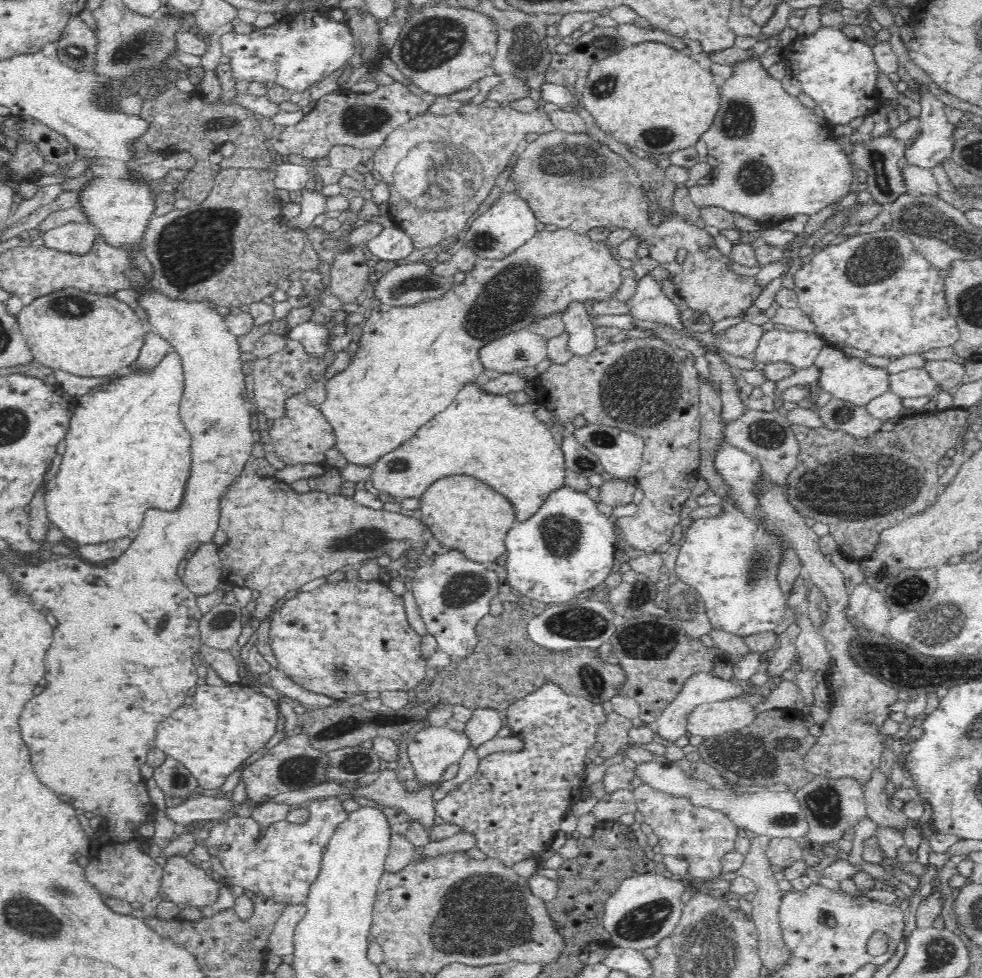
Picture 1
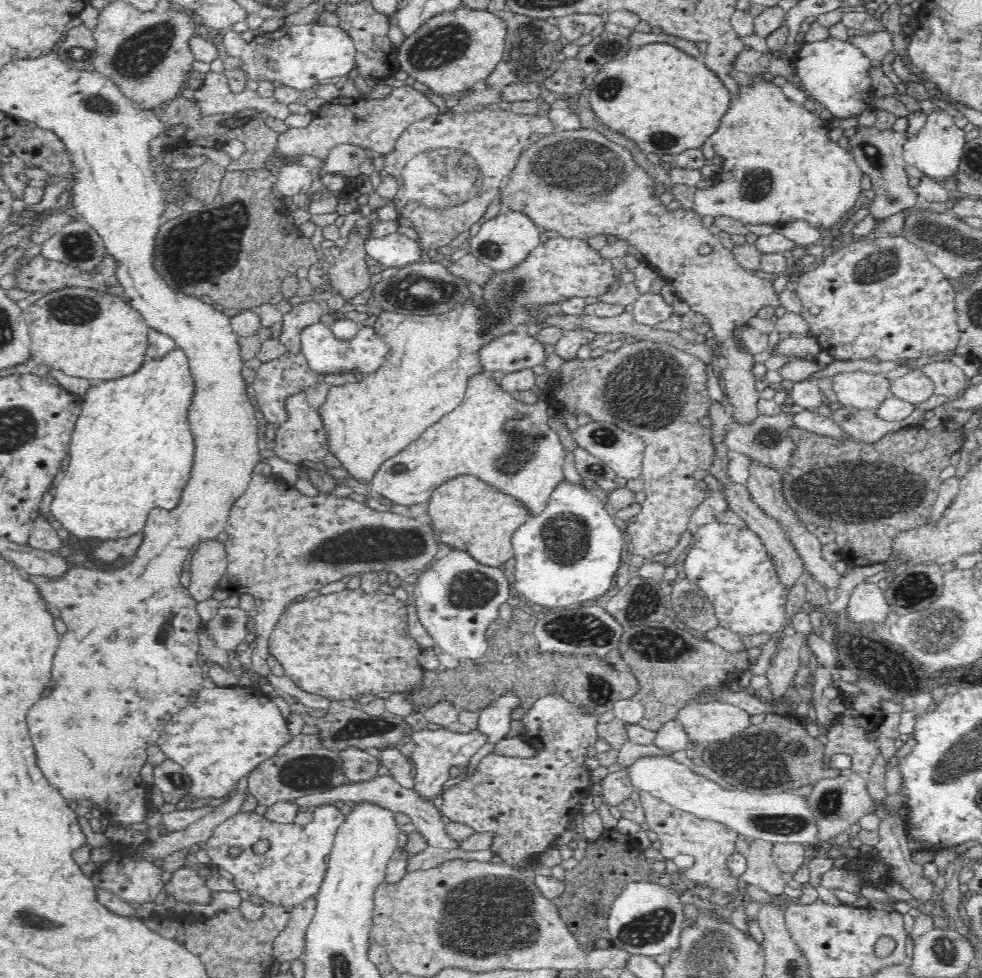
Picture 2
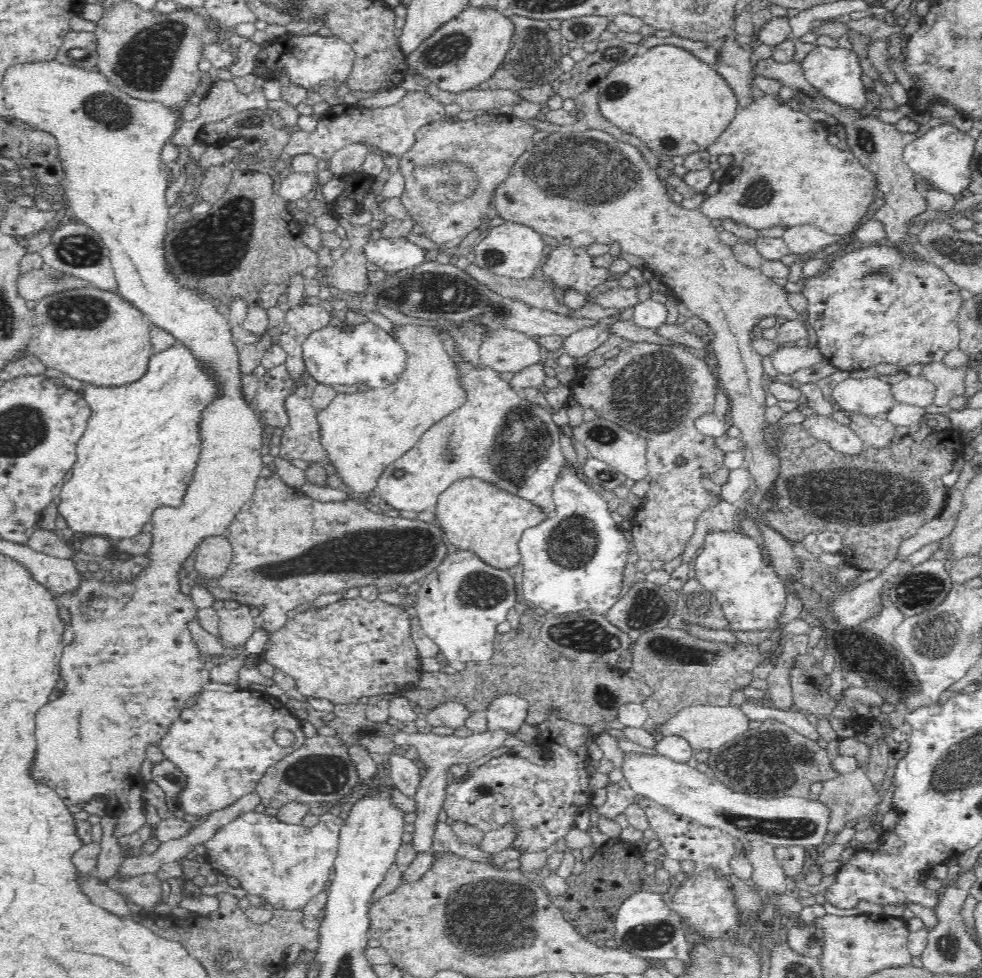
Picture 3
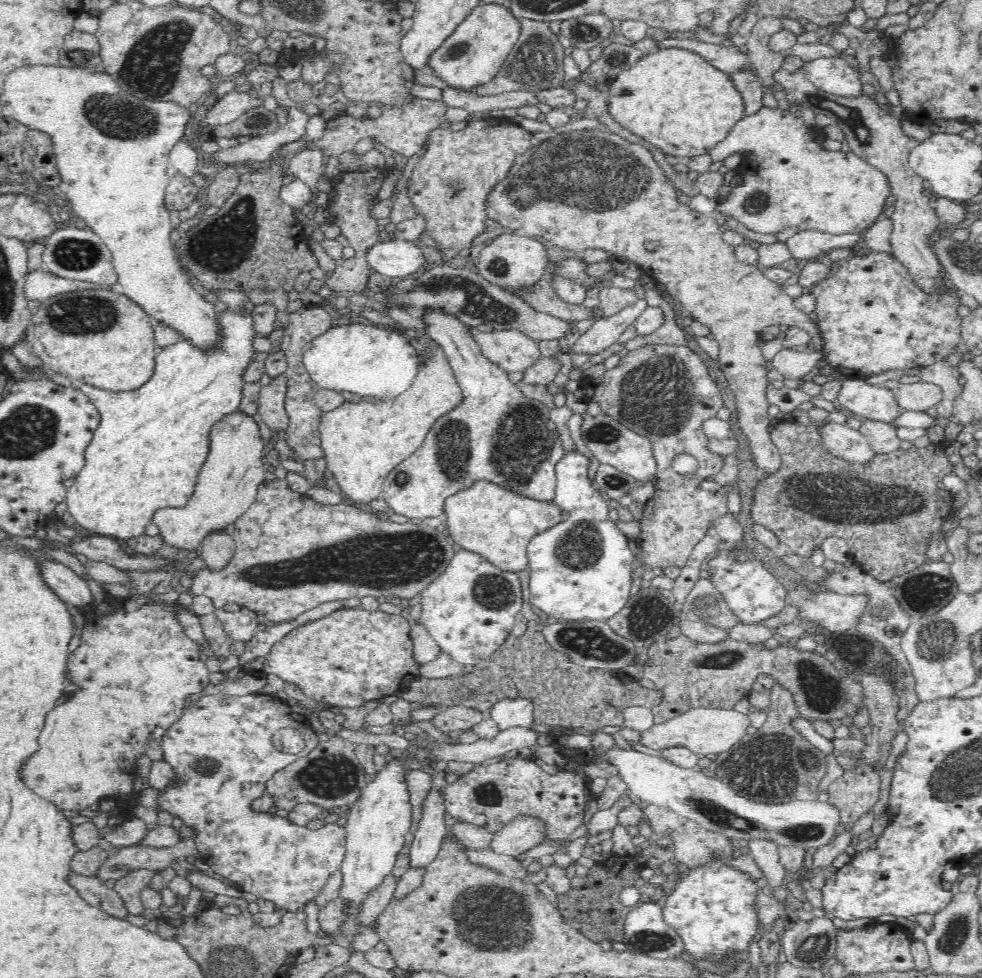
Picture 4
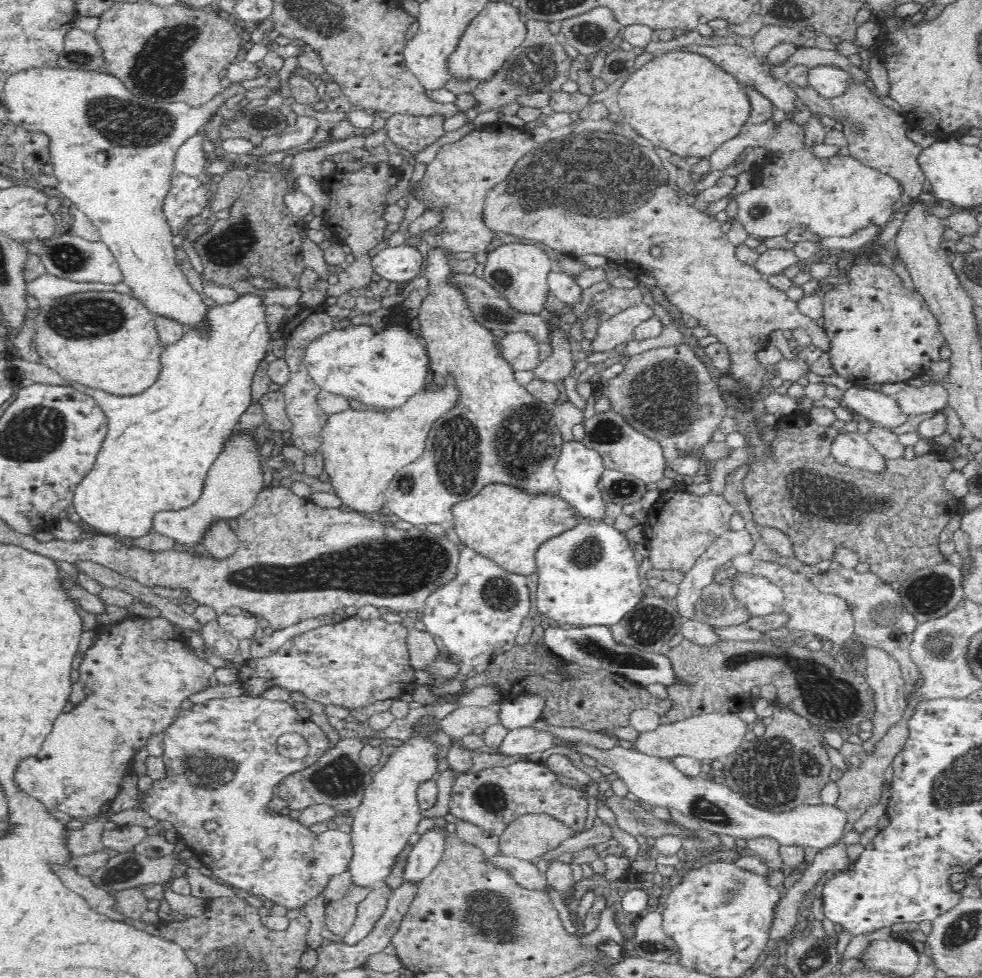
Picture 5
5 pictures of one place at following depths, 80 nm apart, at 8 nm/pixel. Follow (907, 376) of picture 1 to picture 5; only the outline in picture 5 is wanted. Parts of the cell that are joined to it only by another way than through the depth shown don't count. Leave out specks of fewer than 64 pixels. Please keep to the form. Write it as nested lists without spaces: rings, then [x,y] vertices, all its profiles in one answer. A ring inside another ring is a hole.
[[[926,382],[924,386],[906,385],[894,397],[906,415],[918,415],[942,410],[949,394],[944,385]]]

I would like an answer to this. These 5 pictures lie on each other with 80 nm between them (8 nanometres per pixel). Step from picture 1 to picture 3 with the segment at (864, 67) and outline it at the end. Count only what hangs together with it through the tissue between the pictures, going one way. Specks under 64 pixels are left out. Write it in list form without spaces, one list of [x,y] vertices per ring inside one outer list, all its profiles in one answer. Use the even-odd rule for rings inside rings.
[[[817,45],[802,60],[803,76],[806,83],[830,100],[830,103],[861,111],[868,102],[868,96],[866,96],[868,82],[860,66],[861,60],[864,59],[850,48]]]

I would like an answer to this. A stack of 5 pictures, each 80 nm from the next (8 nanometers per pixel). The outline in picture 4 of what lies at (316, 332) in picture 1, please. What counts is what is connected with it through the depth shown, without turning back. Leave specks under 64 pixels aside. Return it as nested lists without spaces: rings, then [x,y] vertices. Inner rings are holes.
[[[349,323],[327,328],[323,333],[315,336],[303,348],[303,363],[312,380],[318,383],[320,390],[348,391],[362,397],[390,398],[394,392],[402,392],[410,378],[415,374],[414,356],[416,349],[402,334],[372,324]]]

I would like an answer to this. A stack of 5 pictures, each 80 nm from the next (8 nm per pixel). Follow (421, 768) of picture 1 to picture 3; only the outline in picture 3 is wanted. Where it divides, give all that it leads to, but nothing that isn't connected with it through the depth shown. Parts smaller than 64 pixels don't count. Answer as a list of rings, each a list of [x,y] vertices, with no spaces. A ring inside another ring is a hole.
[[[430,728],[420,729],[416,734],[406,734],[402,731],[397,731],[390,736],[390,740],[396,747],[404,750],[410,746],[416,748],[416,754],[418,754],[418,760],[422,762],[424,770],[421,773],[421,779],[416,787],[415,801],[417,802],[418,811],[416,812],[415,827],[416,830],[413,833],[413,844],[416,852],[432,851],[431,850],[431,838],[432,826],[434,826],[435,820],[438,819],[440,810],[442,810],[443,800],[445,797],[446,782],[448,782],[448,768],[452,764],[469,764],[474,762],[494,750],[506,746],[506,741],[511,737],[516,738],[516,731],[511,734],[507,732],[492,732],[488,730],[474,733],[468,738],[458,737],[455,731],[448,730],[436,730]]]

